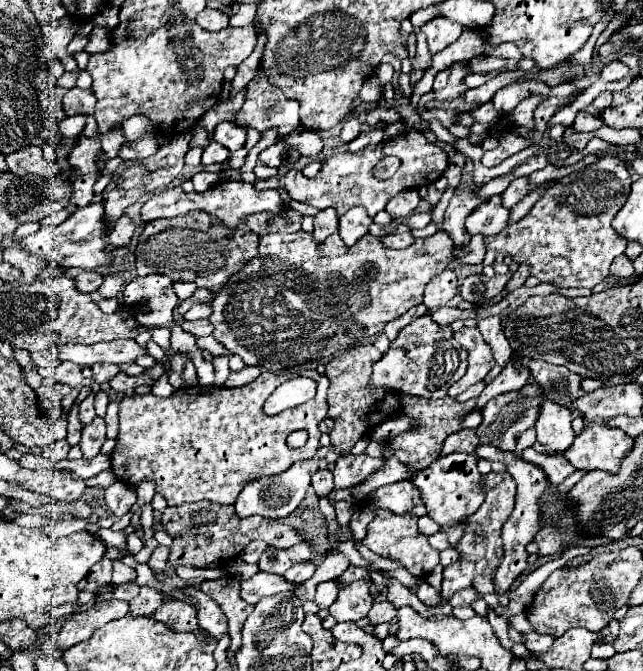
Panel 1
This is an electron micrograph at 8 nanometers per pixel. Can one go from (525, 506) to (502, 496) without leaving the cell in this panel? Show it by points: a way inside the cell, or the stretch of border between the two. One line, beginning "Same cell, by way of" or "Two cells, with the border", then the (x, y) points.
Two cells, with the border (491, 576), (495, 575), (504, 556), (501, 538), (502, 527), (515, 509), (517, 485), (511, 474), (507, 471)

